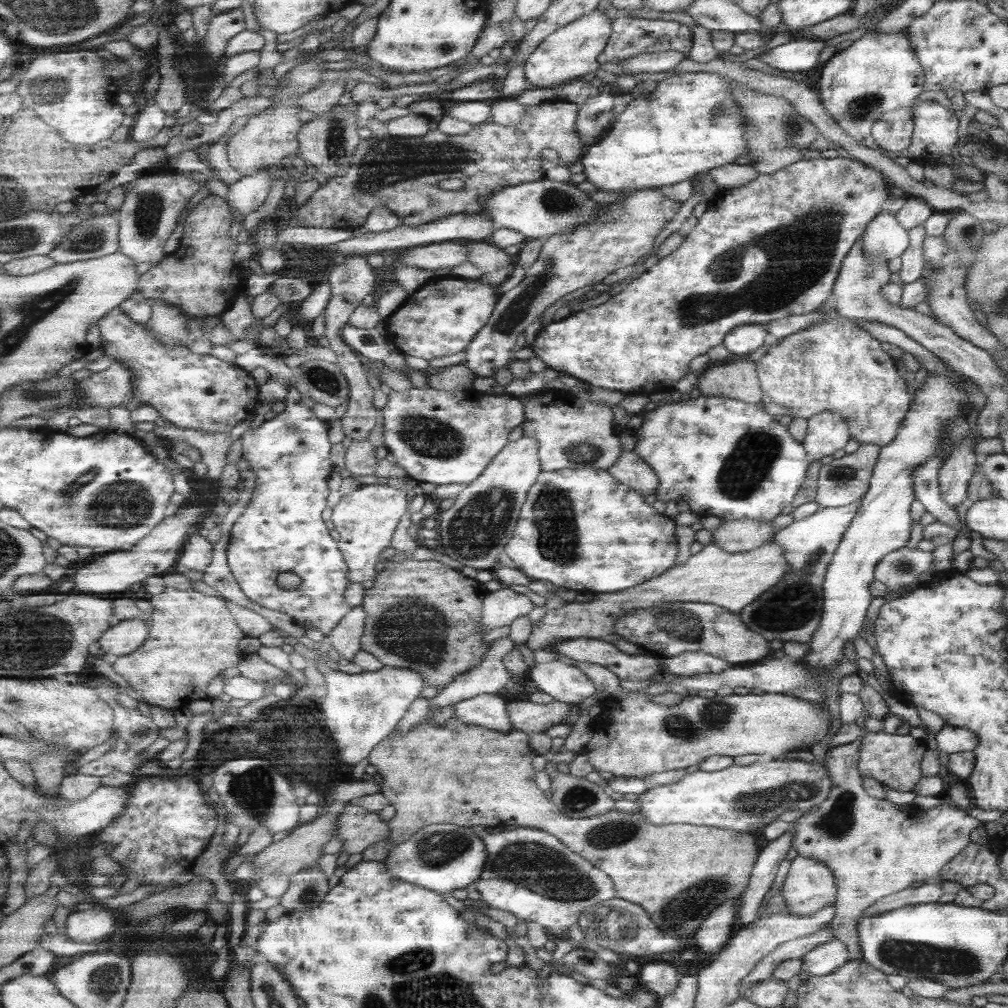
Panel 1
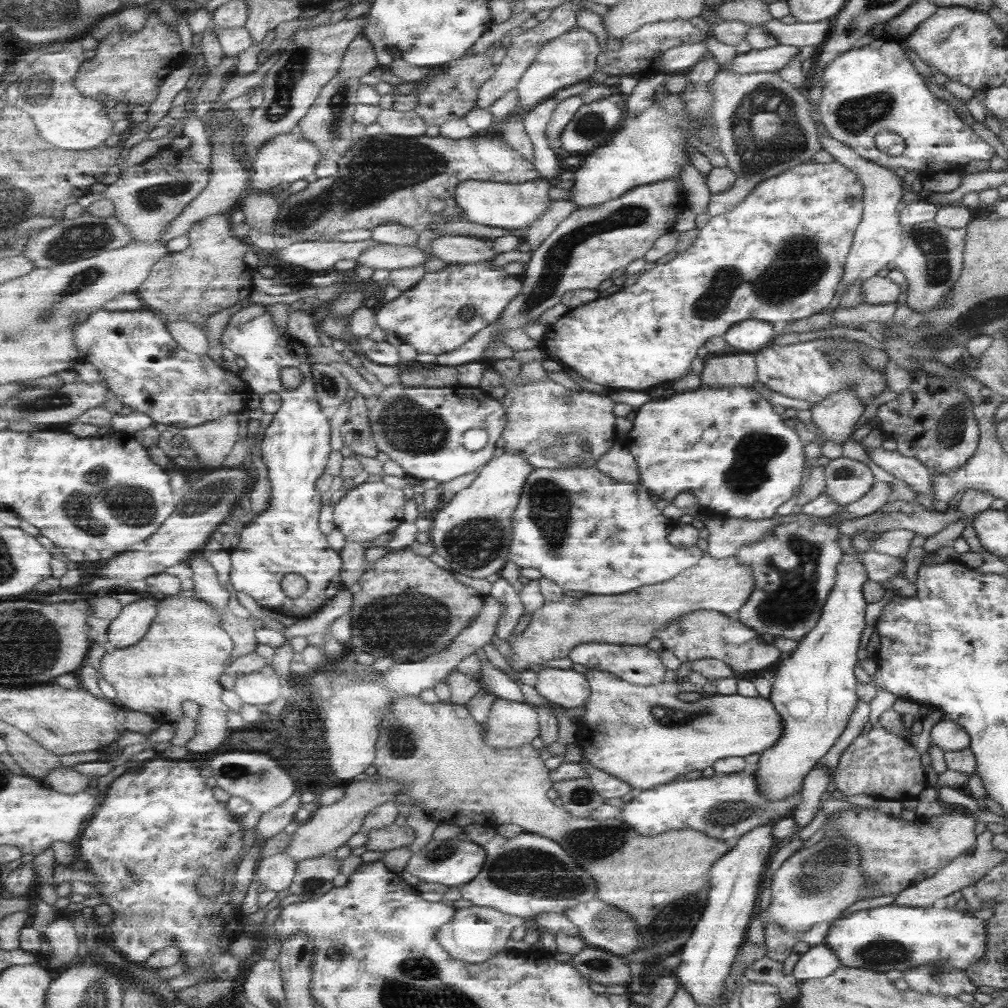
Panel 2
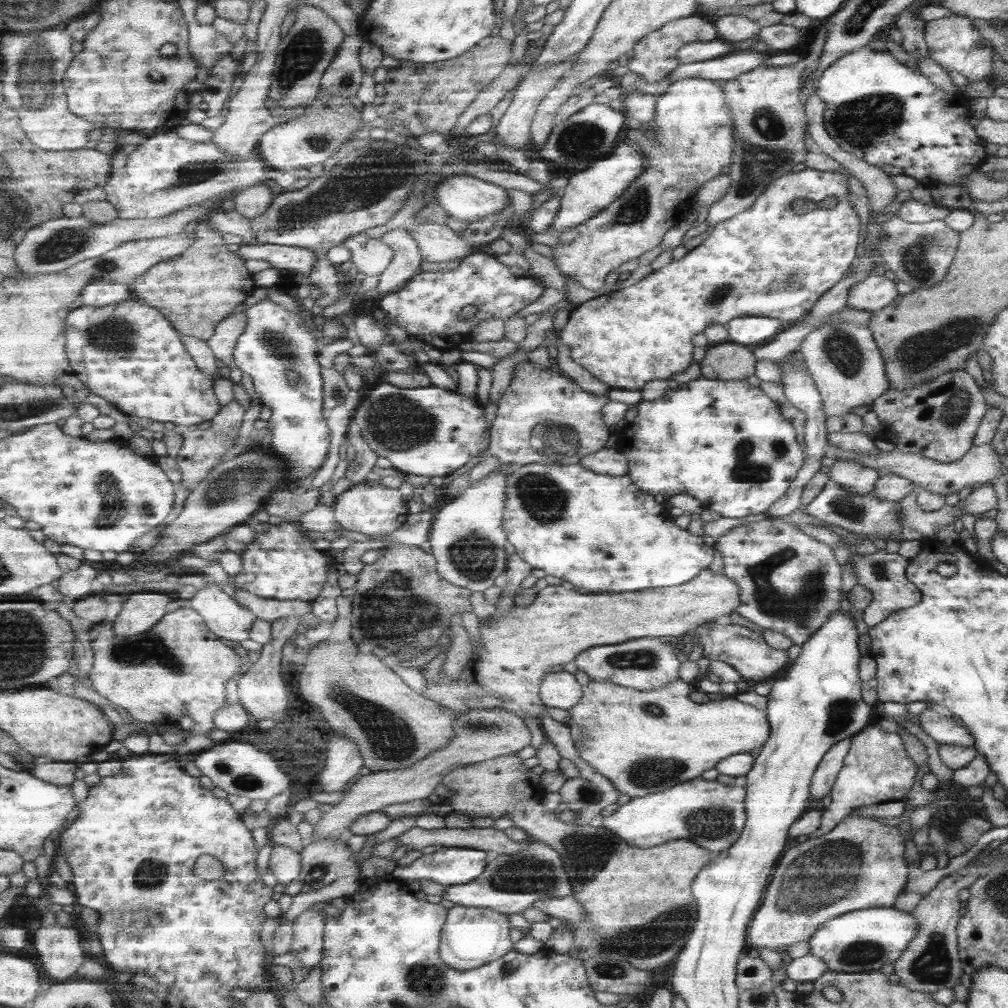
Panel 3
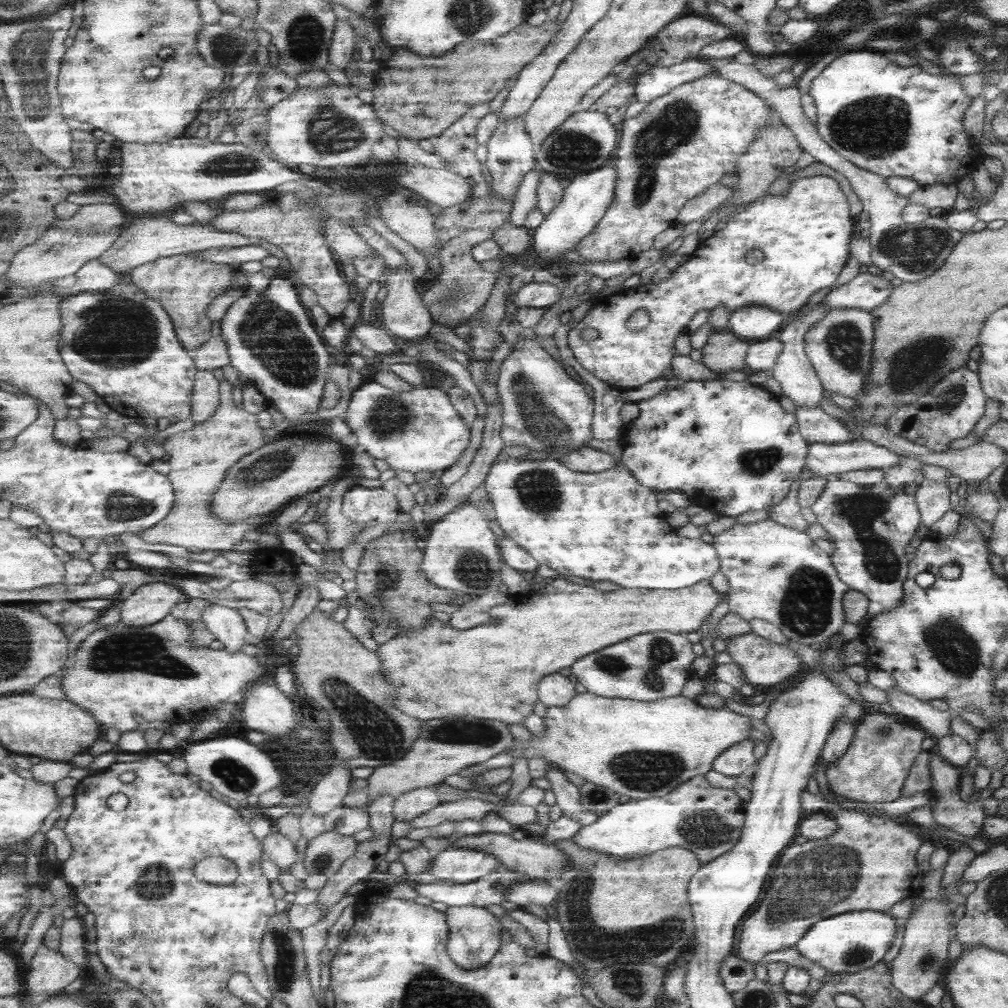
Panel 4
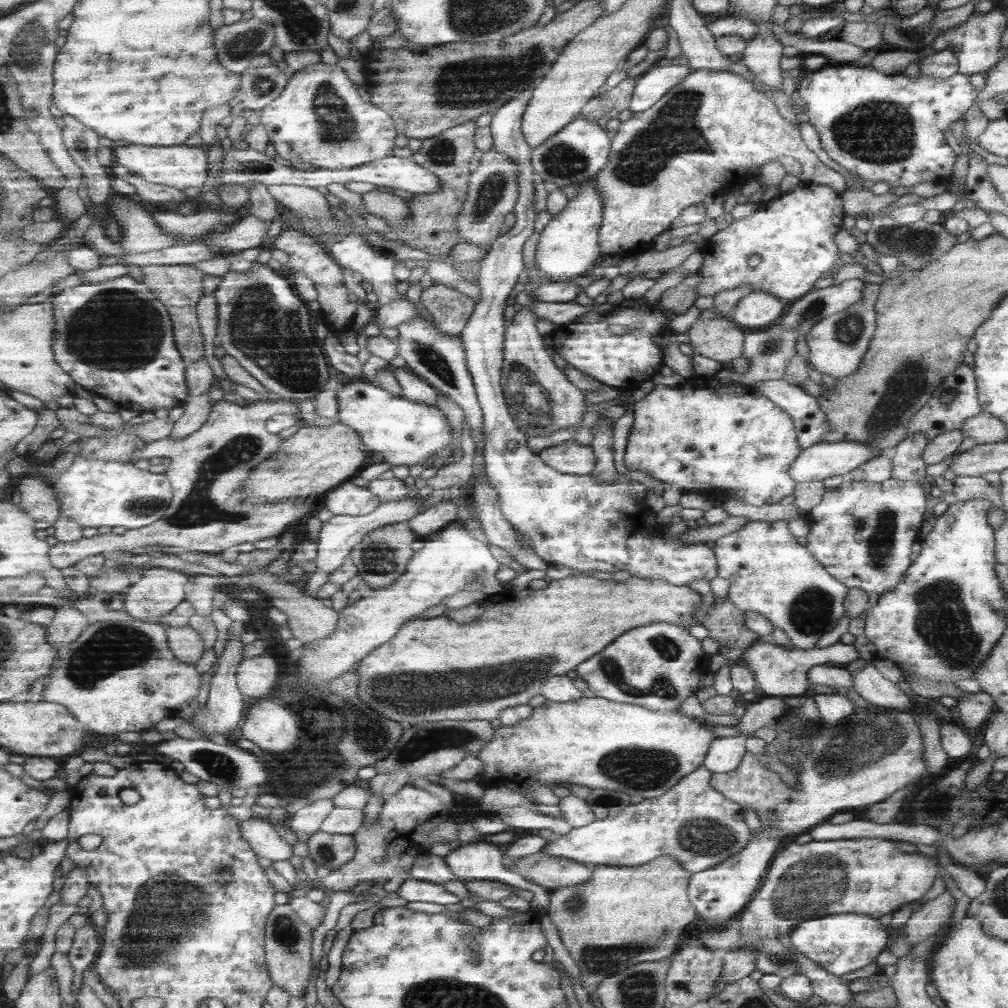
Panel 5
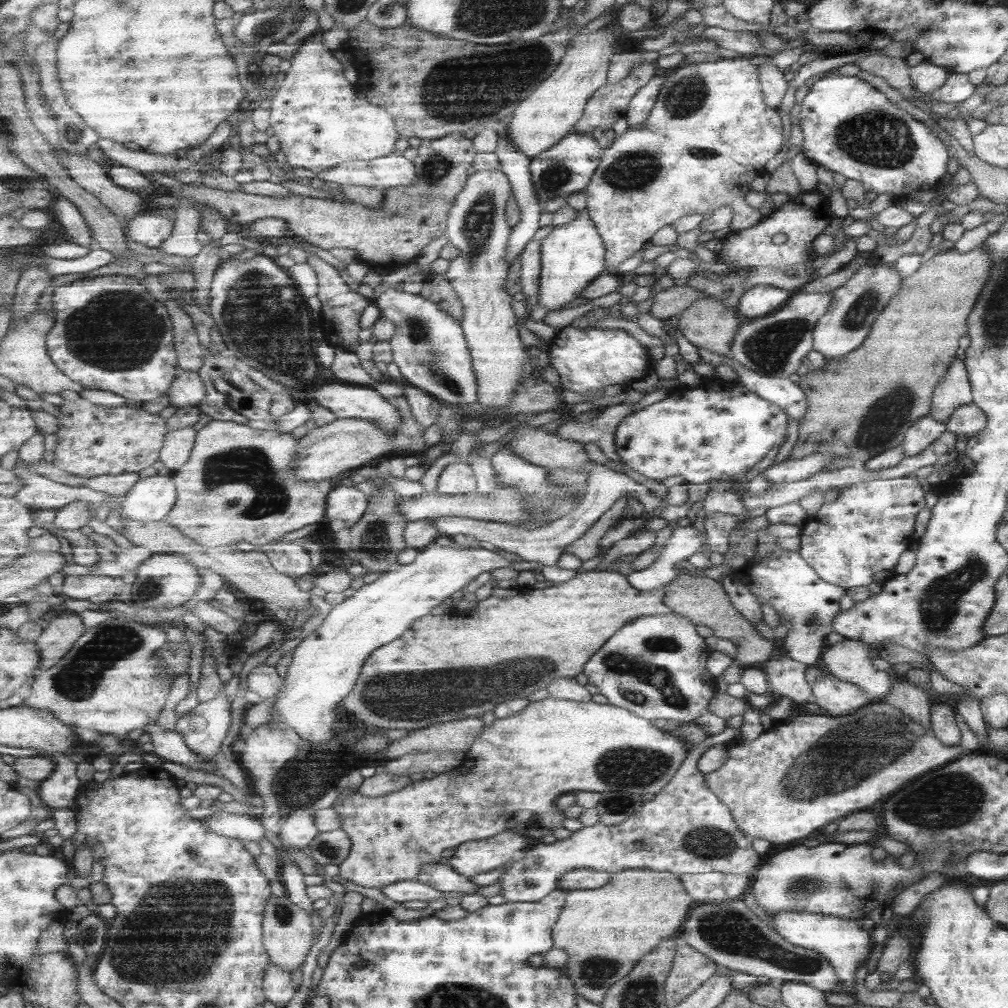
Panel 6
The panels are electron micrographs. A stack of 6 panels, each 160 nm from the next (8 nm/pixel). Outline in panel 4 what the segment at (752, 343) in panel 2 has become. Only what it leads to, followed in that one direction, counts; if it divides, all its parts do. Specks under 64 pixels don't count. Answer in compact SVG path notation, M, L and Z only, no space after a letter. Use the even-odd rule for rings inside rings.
M743 306L728 316L727 332L739 339L765 339L781 328L781 315L767 306Z

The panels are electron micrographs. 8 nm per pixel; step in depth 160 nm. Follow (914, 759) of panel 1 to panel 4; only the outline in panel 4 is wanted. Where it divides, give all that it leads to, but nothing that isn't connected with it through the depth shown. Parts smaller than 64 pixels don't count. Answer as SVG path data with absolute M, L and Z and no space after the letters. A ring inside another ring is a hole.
M880 712L865 713L855 724L854 737L849 748L833 764L825 765L826 786L837 799L853 800L853 802L891 802L900 796L903 781L906 779L913 759L923 751L922 740L927 734L921 729L901 725L896 715Z

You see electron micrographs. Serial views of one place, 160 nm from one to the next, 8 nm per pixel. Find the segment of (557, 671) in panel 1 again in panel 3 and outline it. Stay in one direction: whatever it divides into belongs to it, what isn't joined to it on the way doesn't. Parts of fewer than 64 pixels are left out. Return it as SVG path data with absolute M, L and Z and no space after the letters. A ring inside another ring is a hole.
M569 672L550 673L540 686L540 697L546 706L561 708L569 712L580 704L584 696L584 686L577 682L575 674Z

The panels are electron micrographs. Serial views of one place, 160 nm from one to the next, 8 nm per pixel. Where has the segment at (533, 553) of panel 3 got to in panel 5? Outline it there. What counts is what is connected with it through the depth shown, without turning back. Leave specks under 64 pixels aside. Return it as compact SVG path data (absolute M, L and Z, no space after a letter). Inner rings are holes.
M536 86L517 94L517 98L503 105L493 115L490 124L494 148L498 153L509 155L519 166L520 173L517 179L520 187L520 198L517 200L514 212L516 214L515 226L503 236L499 236L493 242L491 250L486 254L480 266L478 285L480 299L476 302L474 313L468 322L467 328L462 333L465 354L468 355L468 369L472 374L478 399L484 411L484 434L485 446L483 456L484 466L490 485L497 491L500 507L506 519L513 525L515 531L525 535L525 539L531 543L531 547L538 556L541 556L548 564L570 567L577 572L587 572L607 577L615 572L627 571L631 577L646 580L663 581L671 586L685 586L689 582L705 579L709 581L716 577L715 558L713 549L703 544L679 544L677 540L667 540L659 534L664 534L663 524L655 522L655 516L647 508L647 520L645 522L645 492L648 490L643 484L631 481L629 476L619 475L614 483L604 483L599 477L591 475L565 474L545 464L542 458L528 447L530 437L525 431L517 426L513 418L512 410L509 410L508 398L504 391L502 379L504 369L504 350L506 347L505 308L507 300L519 282L521 272L525 271L524 246L529 237L535 234L535 220L537 211L535 205L535 183L538 176L532 166L532 146L526 141L522 125L531 97Z

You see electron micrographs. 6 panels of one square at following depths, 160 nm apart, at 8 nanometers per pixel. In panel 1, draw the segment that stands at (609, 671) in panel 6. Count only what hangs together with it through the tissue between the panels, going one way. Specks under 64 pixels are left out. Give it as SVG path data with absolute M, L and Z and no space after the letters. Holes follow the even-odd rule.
M594 638L569 639L560 642L555 650L577 662L608 667L621 681L649 683L649 676L659 670L655 656L626 654L615 644Z

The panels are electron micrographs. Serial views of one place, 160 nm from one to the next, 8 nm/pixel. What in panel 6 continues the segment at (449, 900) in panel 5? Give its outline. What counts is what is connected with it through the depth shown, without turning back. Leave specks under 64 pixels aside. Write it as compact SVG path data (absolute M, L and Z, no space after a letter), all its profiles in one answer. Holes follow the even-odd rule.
M417 880L396 882L391 886L381 888L381 892L398 903L409 902L409 900L433 902L433 900L443 900L449 896L449 894Z

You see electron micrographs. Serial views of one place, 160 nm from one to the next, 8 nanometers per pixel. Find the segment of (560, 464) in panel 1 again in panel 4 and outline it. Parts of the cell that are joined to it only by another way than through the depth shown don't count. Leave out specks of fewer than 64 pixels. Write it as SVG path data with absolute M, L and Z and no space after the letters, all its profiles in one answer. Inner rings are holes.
M534 340L516 341L514 350L502 360L496 386L504 408L501 436L504 446L528 446L533 452L545 452L551 459L562 458L566 454L585 447L589 440L593 440L593 421L595 402L587 394L582 384L576 382L567 374L566 365L555 359L541 342Z

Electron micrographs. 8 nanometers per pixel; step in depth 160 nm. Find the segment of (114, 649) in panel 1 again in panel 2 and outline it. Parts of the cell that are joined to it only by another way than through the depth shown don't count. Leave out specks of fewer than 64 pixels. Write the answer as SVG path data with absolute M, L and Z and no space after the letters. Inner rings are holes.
M149 598L125 606L119 617L108 624L104 638L116 648L129 648L141 642L159 612L160 604L155 602L157 600Z

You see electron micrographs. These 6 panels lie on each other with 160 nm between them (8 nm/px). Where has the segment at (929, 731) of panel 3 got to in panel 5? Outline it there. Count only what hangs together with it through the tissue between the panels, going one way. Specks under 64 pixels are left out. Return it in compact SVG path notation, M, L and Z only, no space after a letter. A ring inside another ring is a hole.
M873 658L866 667L850 677L855 692L869 705L909 712L914 704L895 683L885 680L878 673L873 666Z

